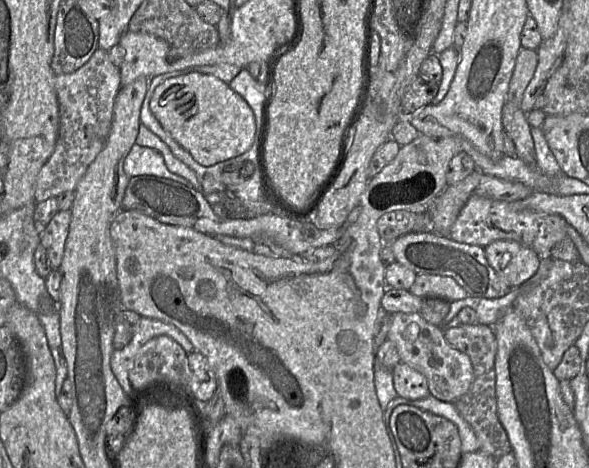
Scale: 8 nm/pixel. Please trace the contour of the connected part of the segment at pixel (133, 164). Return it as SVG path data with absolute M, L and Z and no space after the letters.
M137 143L132 146L124 160L124 171L130 178L139 175L153 175L192 186L187 179L168 170L159 151Z

